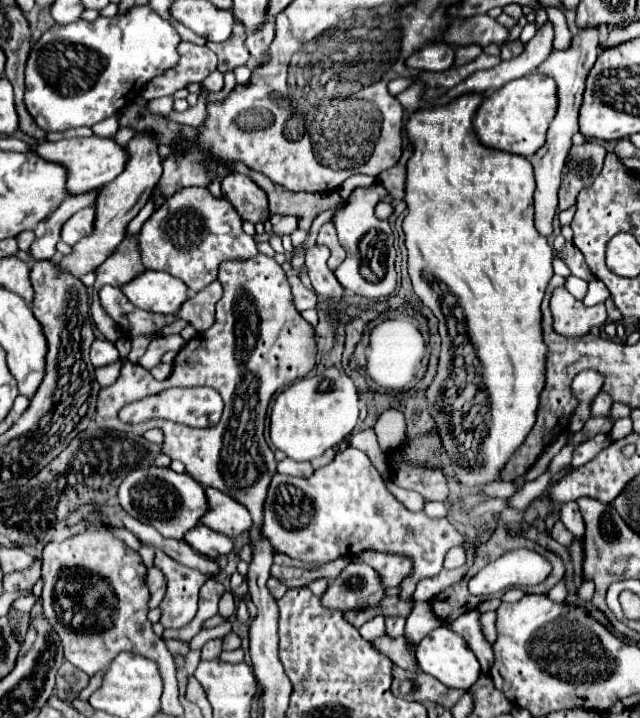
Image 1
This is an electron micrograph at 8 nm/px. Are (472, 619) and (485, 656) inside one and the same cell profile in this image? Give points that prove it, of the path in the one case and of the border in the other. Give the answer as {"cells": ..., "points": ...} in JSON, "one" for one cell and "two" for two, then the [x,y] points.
{"cells":"one","points":[[475,638]]}

